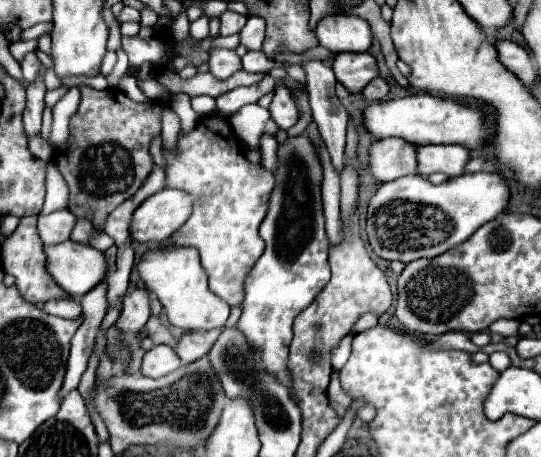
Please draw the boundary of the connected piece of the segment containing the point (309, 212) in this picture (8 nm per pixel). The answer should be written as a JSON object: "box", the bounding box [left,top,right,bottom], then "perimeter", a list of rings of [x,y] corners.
{"box":[237,136,331,392],"perimeter":[[[305,136],[289,138],[279,146],[279,170],[275,172],[269,214],[259,228],[265,252],[245,278],[241,302],[243,314],[237,322],[237,330],[247,336],[249,346],[257,348],[263,368],[285,384],[289,392],[293,392],[293,384],[289,384],[287,352],[293,338],[293,320],[315,300],[317,292],[321,292],[331,278],[327,262],[329,242],[321,208],[321,164],[313,152],[315,148]]]}

